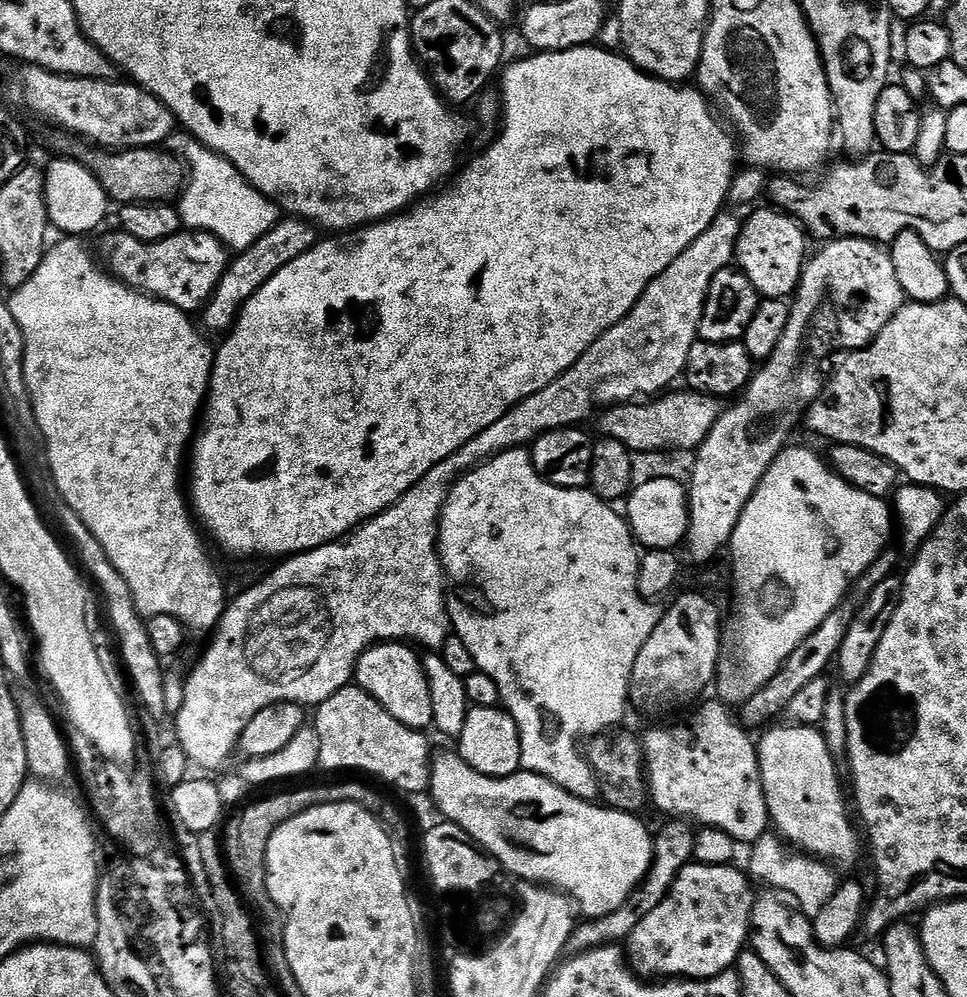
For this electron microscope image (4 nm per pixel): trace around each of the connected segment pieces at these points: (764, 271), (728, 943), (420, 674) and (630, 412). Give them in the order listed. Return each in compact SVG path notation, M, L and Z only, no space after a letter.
M757 207L749 220L743 221L740 236L736 239L735 263L739 271L756 287L761 297L783 300L791 297L800 287L800 275L804 272L806 255L804 256L805 229L793 216L775 207Z
M689 862L672 883L668 897L658 902L658 906L654 906L654 910L650 910L650 914L646 914L646 918L642 918L628 936L628 967L641 978L686 980L709 980L729 971L739 961L741 952L745 951L750 940L748 919L752 913L754 891L752 892L753 881L745 876L732 864L710 866Z
M381 642L367 648L356 663L355 687L370 694L398 722L413 730L432 728L434 709L430 703L430 686L421 657L411 652L404 642Z
M683 390L657 395L647 402L614 404L599 413L601 437L625 444L634 454L660 452L663 448L695 450L707 438L718 422L722 404L717 397L703 396L700 392Z

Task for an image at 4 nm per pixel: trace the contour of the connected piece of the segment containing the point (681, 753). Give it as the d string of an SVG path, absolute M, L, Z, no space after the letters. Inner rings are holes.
M719 698L711 699L712 700L705 699L703 701L705 704L702 705L689 720L684 720L681 724L672 724L669 728L652 728L648 733L643 733L644 767L646 769L650 804L651 807L656 807L658 811L665 812L668 818L683 818L685 821L691 822L696 826L717 828L726 834L730 834L730 838L739 842L741 845L751 846L755 844L758 838L765 836L770 828L768 803L764 797L764 787L762 786L762 778L760 777L760 753L758 751L758 744L755 739L751 740L751 738L748 737L751 736L749 729L745 728L743 723L737 719L733 709L729 707L729 705L725 704L724 701Z

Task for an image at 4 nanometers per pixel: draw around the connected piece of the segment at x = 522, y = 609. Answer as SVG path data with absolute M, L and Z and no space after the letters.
M512 448L476 465L471 472L464 473L453 484L444 499L444 509L440 512L438 533L440 566L450 585L446 596L446 615L451 631L464 643L466 650L470 650L477 669L490 674L490 678L498 682L501 705L506 707L511 716L516 717L522 742L521 769L544 776L580 800L591 801L599 797L600 788L596 785L592 767L580 749L582 741L587 737L597 736L599 732L615 729L619 725L616 723L623 718L624 711L630 708L634 662L638 662L638 654L642 646L646 646L646 638L654 634L654 626L658 626L662 615L661 605L645 600L638 590L638 566L642 552L627 519L621 513L619 516L612 508L615 507L609 501L603 500L588 488L559 488L550 481L543 480L532 465L531 455L524 448Z

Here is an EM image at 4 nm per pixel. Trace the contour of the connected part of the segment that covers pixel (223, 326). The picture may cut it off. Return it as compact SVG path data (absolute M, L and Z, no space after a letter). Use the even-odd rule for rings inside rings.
M299 218L277 220L271 230L262 234L262 238L258 238L258 242L254 242L254 246L250 246L245 252L239 253L229 263L228 269L224 271L224 276L218 282L215 292L212 293L212 297L206 301L202 309L202 317L204 316L203 331L208 334L211 334L211 332L220 332L219 334L231 332L232 325L235 324L244 308L244 303L270 277L278 274L278 270L282 270L282 266L294 262L294 258L298 258L304 252L307 252L313 244L317 243L317 240L317 229L309 221Z

